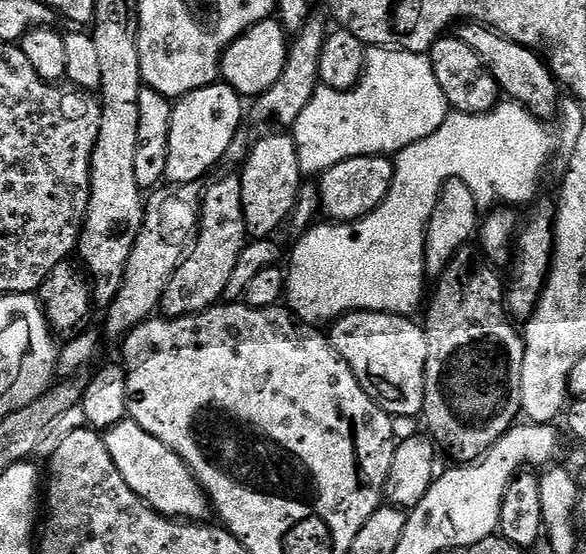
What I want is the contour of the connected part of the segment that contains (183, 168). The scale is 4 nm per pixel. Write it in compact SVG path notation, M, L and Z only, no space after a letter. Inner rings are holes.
M217 80L211 86L184 95L173 105L170 120L170 152L166 156L165 179L177 187L199 183L207 170L225 161L234 136L246 118L246 102L234 87Z

